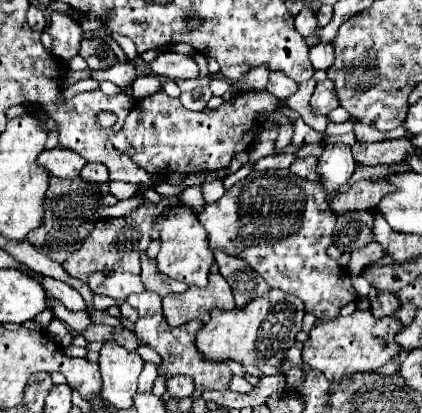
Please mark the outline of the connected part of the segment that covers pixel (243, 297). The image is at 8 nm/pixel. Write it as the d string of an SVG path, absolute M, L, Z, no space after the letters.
M218 248L214 252L214 258L216 258L216 264L220 266L220 274L226 278L226 282L230 284L236 296L236 306L244 306L254 298L264 296L264 290L270 290L266 280L256 270L252 270L242 258L218 254L218 252L224 252L224 250Z

